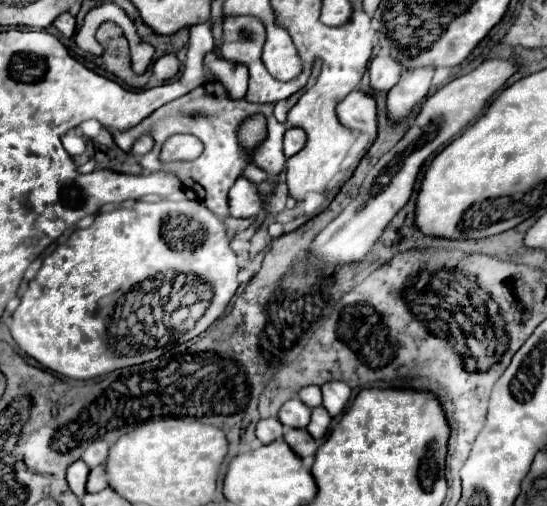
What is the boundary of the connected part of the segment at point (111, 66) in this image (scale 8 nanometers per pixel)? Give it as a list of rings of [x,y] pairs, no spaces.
[[[107,21],[101,24],[100,30],[97,30],[97,40],[99,44],[105,48],[103,54],[103,66],[107,72],[111,72],[113,76],[117,76],[119,80],[123,80],[127,86],[131,88],[145,88],[139,86],[139,82],[143,84],[147,78],[149,82],[149,72],[145,74],[135,74],[131,70],[131,58],[129,58],[129,48],[127,48],[127,40],[123,34],[107,34],[107,30],[103,30],[103,25],[117,25],[114,22]]]

